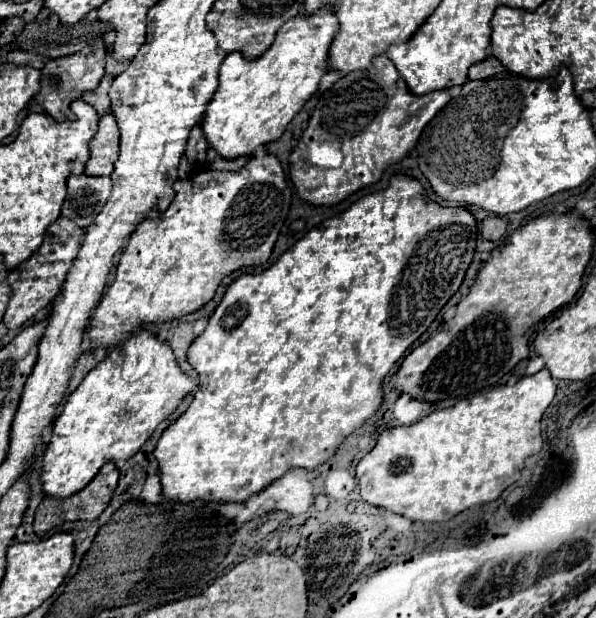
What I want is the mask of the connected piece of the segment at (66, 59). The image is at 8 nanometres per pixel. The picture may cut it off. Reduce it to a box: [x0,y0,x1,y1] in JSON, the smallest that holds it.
[35,46,105,120]

